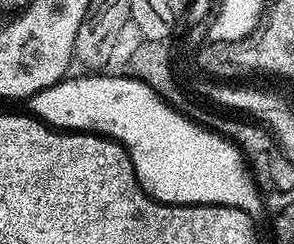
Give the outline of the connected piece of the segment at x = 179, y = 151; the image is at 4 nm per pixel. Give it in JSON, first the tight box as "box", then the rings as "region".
{"box":[28,74,263,218],"region":[[[78,74],[74,76],[75,80],[71,78],[63,78],[58,83],[48,86],[44,90],[40,90],[36,95],[29,97],[28,105],[29,111],[33,113],[37,119],[41,120],[43,124],[50,125],[55,130],[77,130],[87,134],[101,134],[109,139],[118,141],[127,152],[130,153],[130,161],[134,164],[134,169],[138,175],[138,181],[142,184],[142,189],[155,200],[162,201],[163,204],[208,204],[211,206],[221,206],[224,208],[235,208],[236,210],[244,210],[249,216],[258,218],[261,217],[262,212],[262,198],[263,193],[258,187],[258,183],[254,181],[254,177],[250,174],[250,169],[246,163],[246,159],[242,157],[242,152],[234,144],[231,144],[225,136],[219,134],[217,131],[211,130],[209,132],[206,128],[201,128],[198,124],[193,124],[190,120],[185,120],[181,116],[181,111],[175,110],[167,101],[163,100],[158,93],[153,92],[152,89],[144,82],[139,80],[132,80],[125,74]]]}

